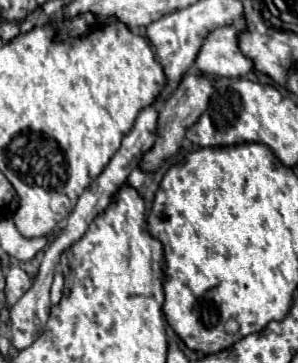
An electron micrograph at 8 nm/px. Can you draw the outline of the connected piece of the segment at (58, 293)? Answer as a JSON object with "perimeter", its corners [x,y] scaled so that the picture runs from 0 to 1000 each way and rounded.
{"perimeter":[[[188,749],[181,758],[181,771],[168,802],[168,824],[174,840],[188,840],[198,835],[208,818],[211,796],[215,796],[215,763],[208,755]]]}

